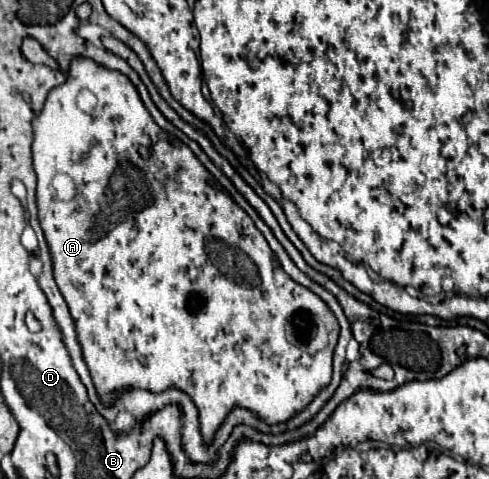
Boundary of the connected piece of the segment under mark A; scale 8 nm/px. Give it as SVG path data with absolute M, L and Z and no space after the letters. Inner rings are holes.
M75 58L71 62L67 84L53 88L47 96L47 104L43 106L43 112L35 116L33 132L35 132L33 168L37 174L37 206L39 206L41 228L45 232L45 238L49 238L47 242L53 258L55 282L61 294L65 296L65 301L71 306L69 310L77 324L79 342L83 344L83 356L87 360L87 368L91 372L93 384L99 388L99 392L103 390L105 396L111 396L115 388L127 388L127 384L135 384L135 388L151 388L151 392L163 392L163 388L171 388L171 384L175 384L195 400L195 406L199 408L203 440L205 444L211 444L215 428L219 428L219 424L225 420L227 412L235 408L235 404L243 404L243 408L251 408L261 420L267 420L267 424L277 424L289 420L295 412L299 412L299 408L303 408L303 404L307 404L307 400L311 400L311 396L315 396L315 392L319 392L319 388L323 388L323 384L331 380L331 356L339 338L339 324L335 316L331 316L327 304L323 304L319 296L307 292L307 288L295 284L295 280L291 280L285 274L279 260L271 252L265 236L255 228L247 212L243 212L243 208L235 204L235 200L229 194L223 192L221 184L199 162L199 158L191 152L187 144L179 142L177 148L169 138L169 134L155 124L145 104L141 102L139 92L135 90L131 80L127 80L127 76L109 70L105 66L99 66L89 58ZM83 88L91 90L97 96L97 106L91 112L81 112L75 104L75 96ZM59 172L71 176L73 182L79 184L77 196L69 202L59 200L51 186L53 176ZM83 184L89 184L89 192L81 190ZM139 212L143 214L145 220L135 220Z

